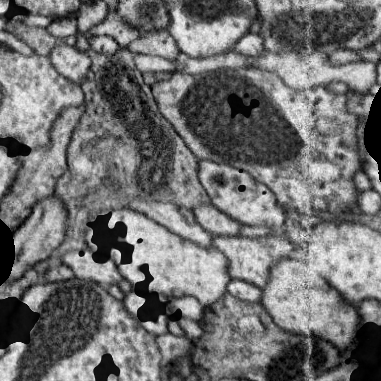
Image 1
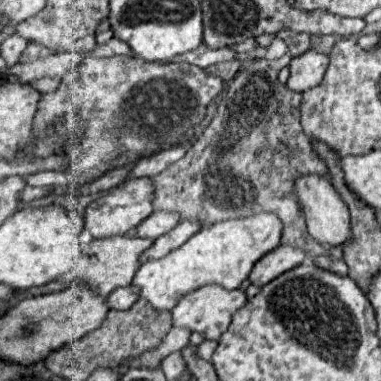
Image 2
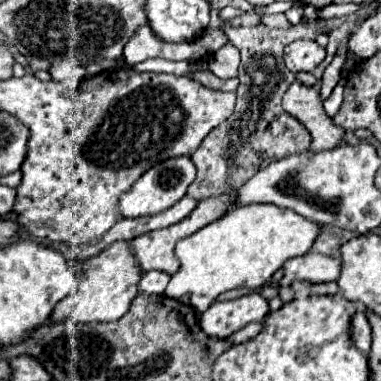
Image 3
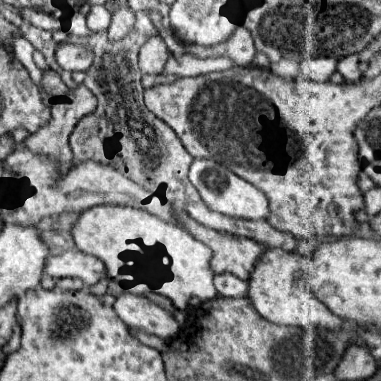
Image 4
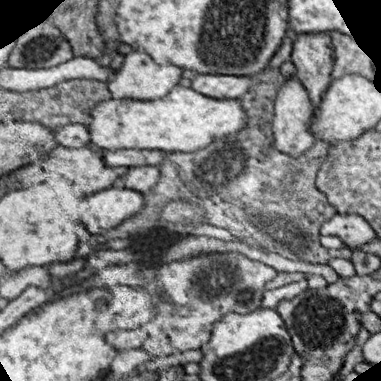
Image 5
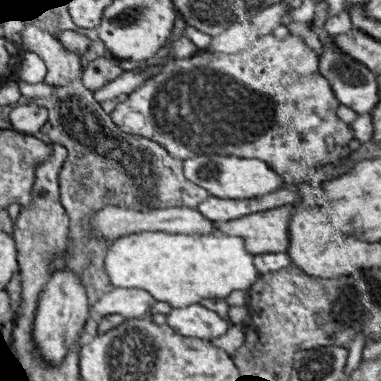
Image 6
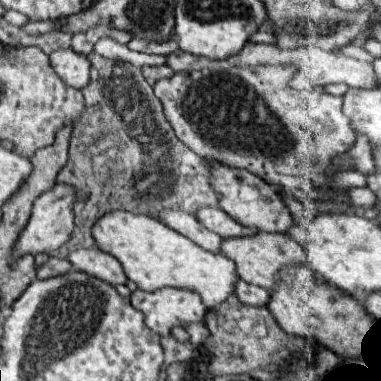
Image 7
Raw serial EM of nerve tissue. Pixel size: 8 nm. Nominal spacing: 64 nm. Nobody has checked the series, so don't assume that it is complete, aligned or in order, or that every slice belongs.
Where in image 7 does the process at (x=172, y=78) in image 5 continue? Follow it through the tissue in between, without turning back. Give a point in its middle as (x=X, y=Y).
(x=170, y=307)

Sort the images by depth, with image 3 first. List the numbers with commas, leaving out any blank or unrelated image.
3, 4, 6, 1, 7, 2, 5

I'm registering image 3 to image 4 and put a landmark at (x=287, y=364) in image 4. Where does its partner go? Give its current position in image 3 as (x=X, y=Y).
(x=93, y=364)

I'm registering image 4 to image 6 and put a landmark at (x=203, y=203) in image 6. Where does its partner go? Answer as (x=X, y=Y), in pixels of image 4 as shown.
(x=197, y=207)

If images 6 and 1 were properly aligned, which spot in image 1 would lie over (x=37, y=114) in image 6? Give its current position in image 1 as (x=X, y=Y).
(x=80, y=59)

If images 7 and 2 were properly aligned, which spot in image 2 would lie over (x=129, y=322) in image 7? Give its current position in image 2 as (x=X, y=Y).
(x=251, y=322)

